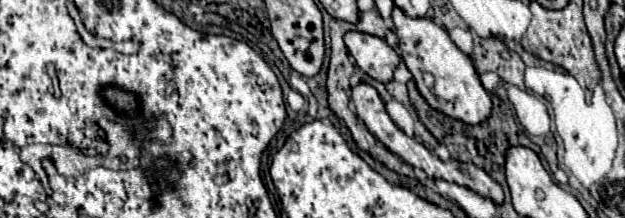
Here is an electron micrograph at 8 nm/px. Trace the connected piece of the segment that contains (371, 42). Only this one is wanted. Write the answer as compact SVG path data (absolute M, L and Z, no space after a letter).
M348 32L344 44L362 72L384 84L392 80L400 56L386 44L386 40L362 32Z

